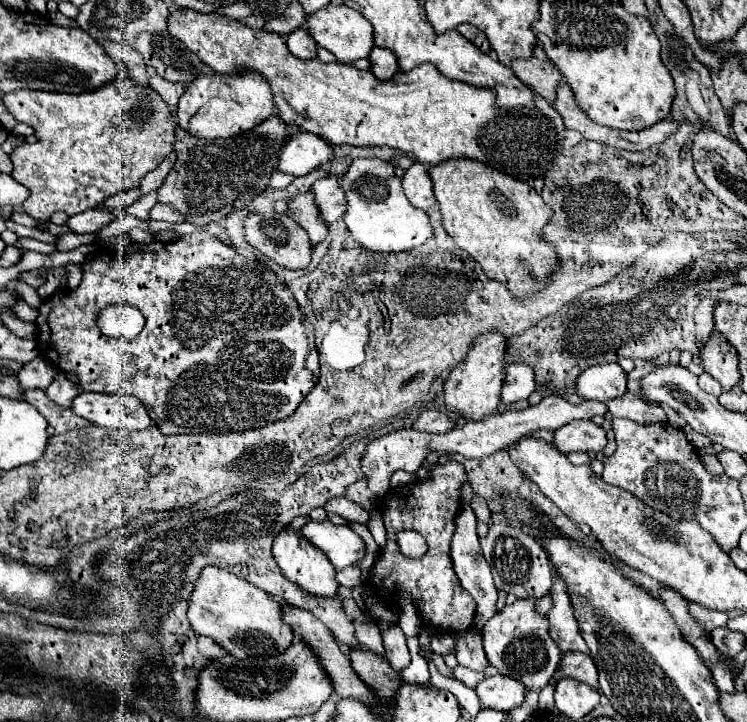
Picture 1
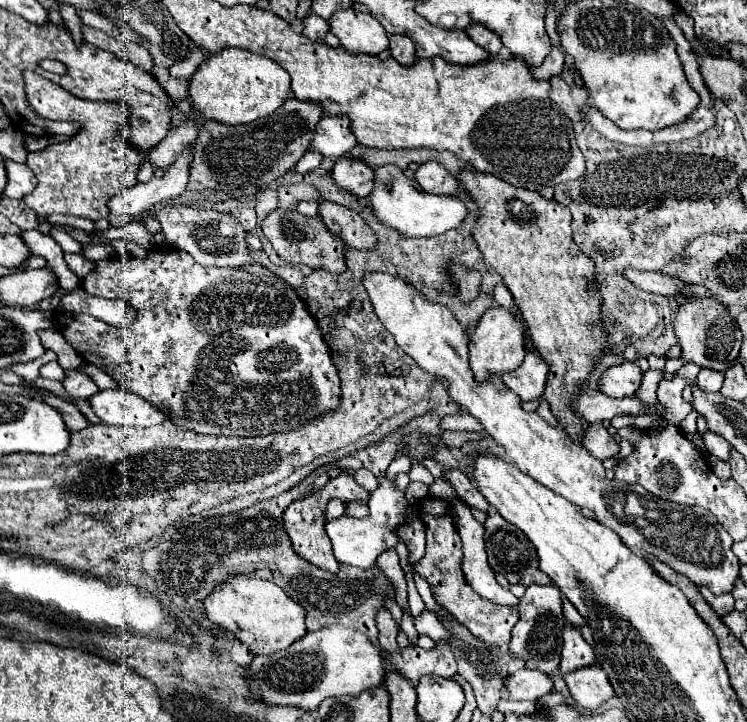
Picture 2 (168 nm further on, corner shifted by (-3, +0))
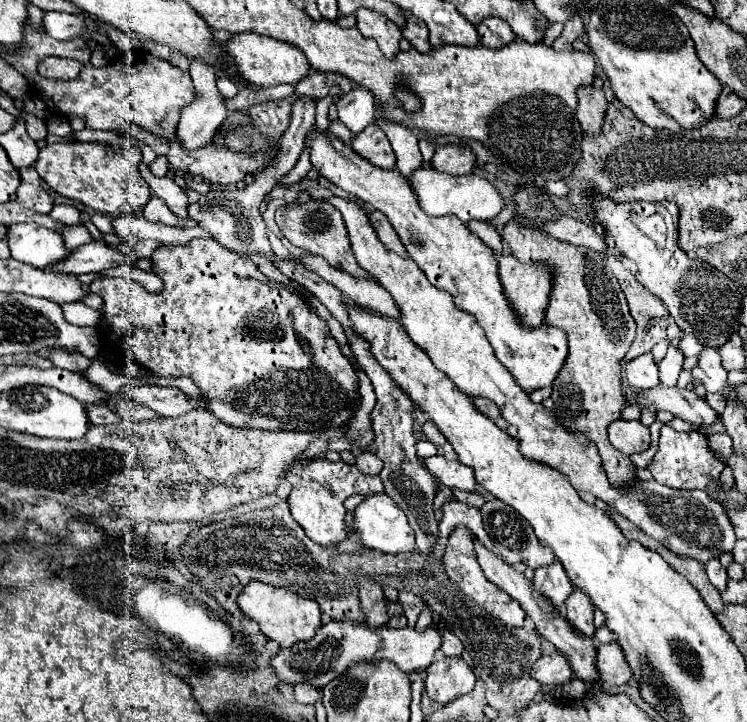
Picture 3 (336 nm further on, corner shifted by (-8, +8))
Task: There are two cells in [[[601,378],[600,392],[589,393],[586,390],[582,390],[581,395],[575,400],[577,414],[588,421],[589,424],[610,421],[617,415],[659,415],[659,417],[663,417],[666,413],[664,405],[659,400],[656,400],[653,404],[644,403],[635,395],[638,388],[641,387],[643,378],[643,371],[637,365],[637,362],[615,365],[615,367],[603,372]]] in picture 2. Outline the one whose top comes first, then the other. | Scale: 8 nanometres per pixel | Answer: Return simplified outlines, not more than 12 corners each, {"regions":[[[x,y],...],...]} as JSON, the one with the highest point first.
{"regions":[[[626,362],[601,375],[600,390],[614,398],[641,387],[643,371]],[[582,390],[575,410],[592,423],[617,415],[663,417],[659,400],[644,403],[637,395],[614,398]]]}

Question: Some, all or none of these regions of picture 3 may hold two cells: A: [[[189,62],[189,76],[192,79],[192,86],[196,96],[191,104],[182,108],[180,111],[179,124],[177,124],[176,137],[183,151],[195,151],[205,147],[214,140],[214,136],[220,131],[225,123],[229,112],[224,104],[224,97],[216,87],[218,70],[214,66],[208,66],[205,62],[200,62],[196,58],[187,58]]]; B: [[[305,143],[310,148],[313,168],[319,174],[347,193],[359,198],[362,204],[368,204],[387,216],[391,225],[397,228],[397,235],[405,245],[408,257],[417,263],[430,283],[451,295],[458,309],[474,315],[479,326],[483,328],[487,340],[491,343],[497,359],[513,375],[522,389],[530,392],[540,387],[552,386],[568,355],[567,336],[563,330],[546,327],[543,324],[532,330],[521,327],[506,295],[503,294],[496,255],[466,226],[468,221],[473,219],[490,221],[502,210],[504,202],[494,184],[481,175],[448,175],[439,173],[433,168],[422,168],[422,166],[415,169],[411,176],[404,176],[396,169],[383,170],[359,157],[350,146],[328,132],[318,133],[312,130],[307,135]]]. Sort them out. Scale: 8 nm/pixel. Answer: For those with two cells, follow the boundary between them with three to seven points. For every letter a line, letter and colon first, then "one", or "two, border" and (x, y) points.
A: one
B: two, border (406, 176), (418, 206), (427, 214), (453, 214), (465, 224)

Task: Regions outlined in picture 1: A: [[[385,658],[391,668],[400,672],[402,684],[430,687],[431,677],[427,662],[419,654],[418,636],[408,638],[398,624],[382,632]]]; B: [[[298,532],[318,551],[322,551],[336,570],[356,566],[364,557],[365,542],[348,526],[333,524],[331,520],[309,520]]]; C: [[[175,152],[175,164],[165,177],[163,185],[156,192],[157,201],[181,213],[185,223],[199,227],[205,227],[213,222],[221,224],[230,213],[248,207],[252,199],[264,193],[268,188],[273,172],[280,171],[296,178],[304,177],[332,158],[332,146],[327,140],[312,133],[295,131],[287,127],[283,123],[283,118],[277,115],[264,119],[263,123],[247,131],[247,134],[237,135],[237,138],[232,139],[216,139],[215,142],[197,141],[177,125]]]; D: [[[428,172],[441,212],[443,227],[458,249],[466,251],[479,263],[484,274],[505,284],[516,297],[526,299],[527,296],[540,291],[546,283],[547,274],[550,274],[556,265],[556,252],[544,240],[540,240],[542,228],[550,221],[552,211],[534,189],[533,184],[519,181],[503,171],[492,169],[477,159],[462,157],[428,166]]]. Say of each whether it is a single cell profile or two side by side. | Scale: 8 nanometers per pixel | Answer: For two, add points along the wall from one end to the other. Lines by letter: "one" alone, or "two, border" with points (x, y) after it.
A: two, border (408, 638), (406, 643), (411, 659), (408, 665), (400, 672)
B: one
C: two, border (295, 131), (289, 134), (279, 145), (274, 164), (276, 170)
D: one

